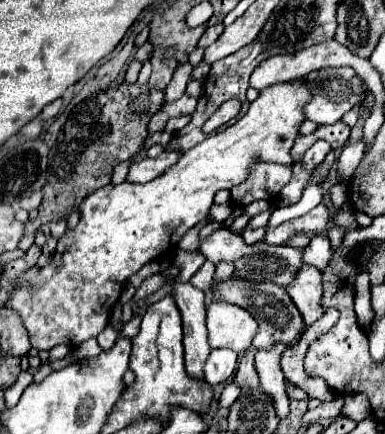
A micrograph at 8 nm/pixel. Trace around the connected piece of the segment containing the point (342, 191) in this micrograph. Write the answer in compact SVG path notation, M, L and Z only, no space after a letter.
M336 183L330 187L330 201L336 209L340 209L342 203L346 203L346 187L342 183Z

